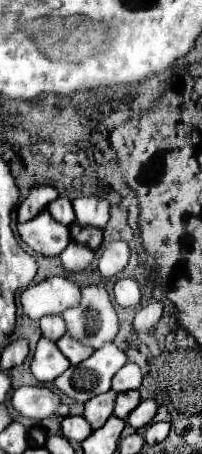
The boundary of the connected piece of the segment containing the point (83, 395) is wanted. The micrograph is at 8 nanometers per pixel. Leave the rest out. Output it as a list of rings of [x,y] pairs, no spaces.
[[[106,343],[102,349],[94,351],[92,357],[82,361],[82,365],[68,367],[54,385],[70,399],[86,403],[88,399],[110,391],[114,373],[124,367],[126,361],[126,355],[114,343]]]

